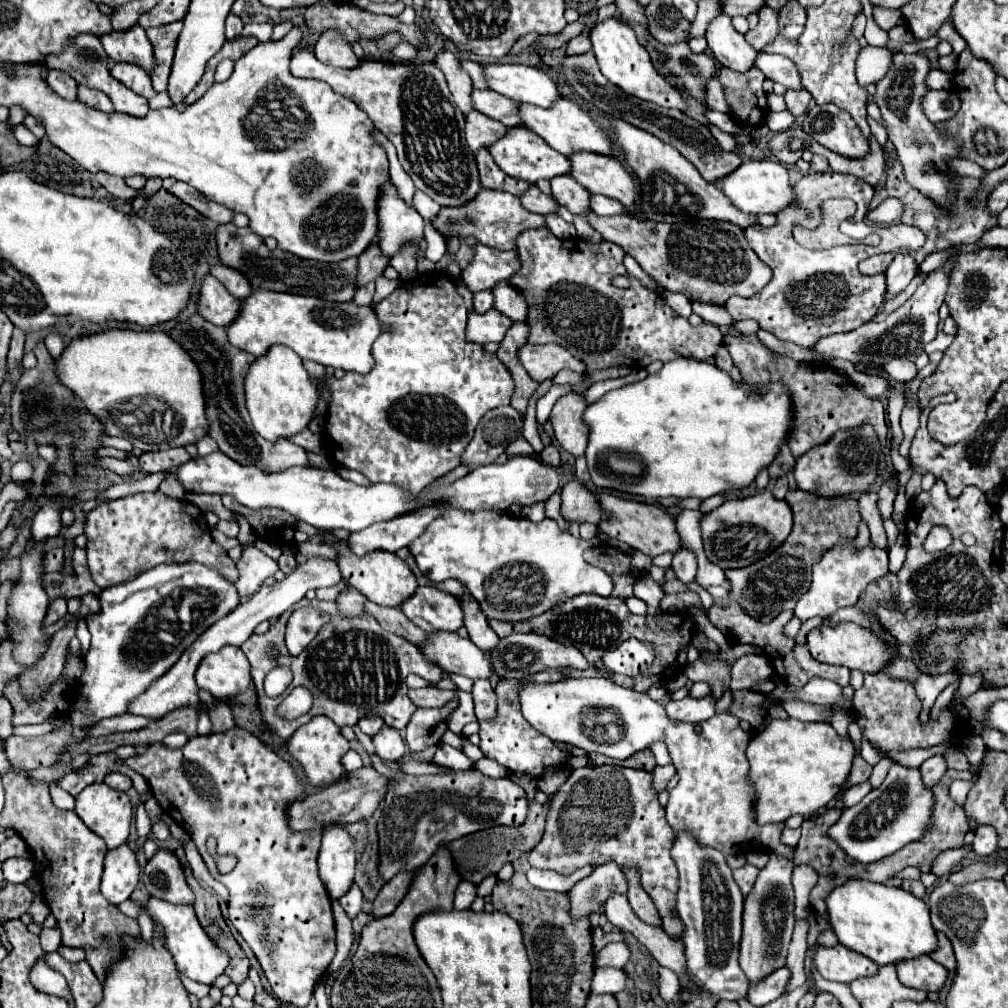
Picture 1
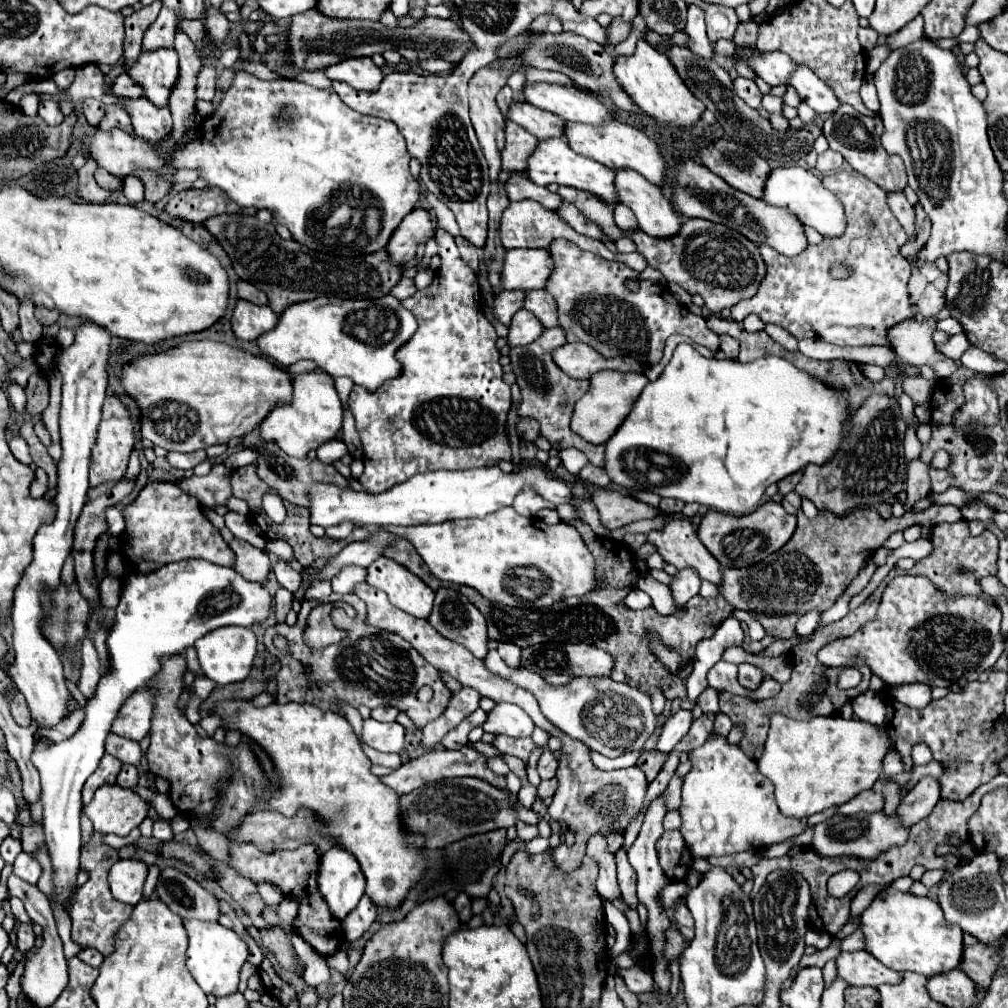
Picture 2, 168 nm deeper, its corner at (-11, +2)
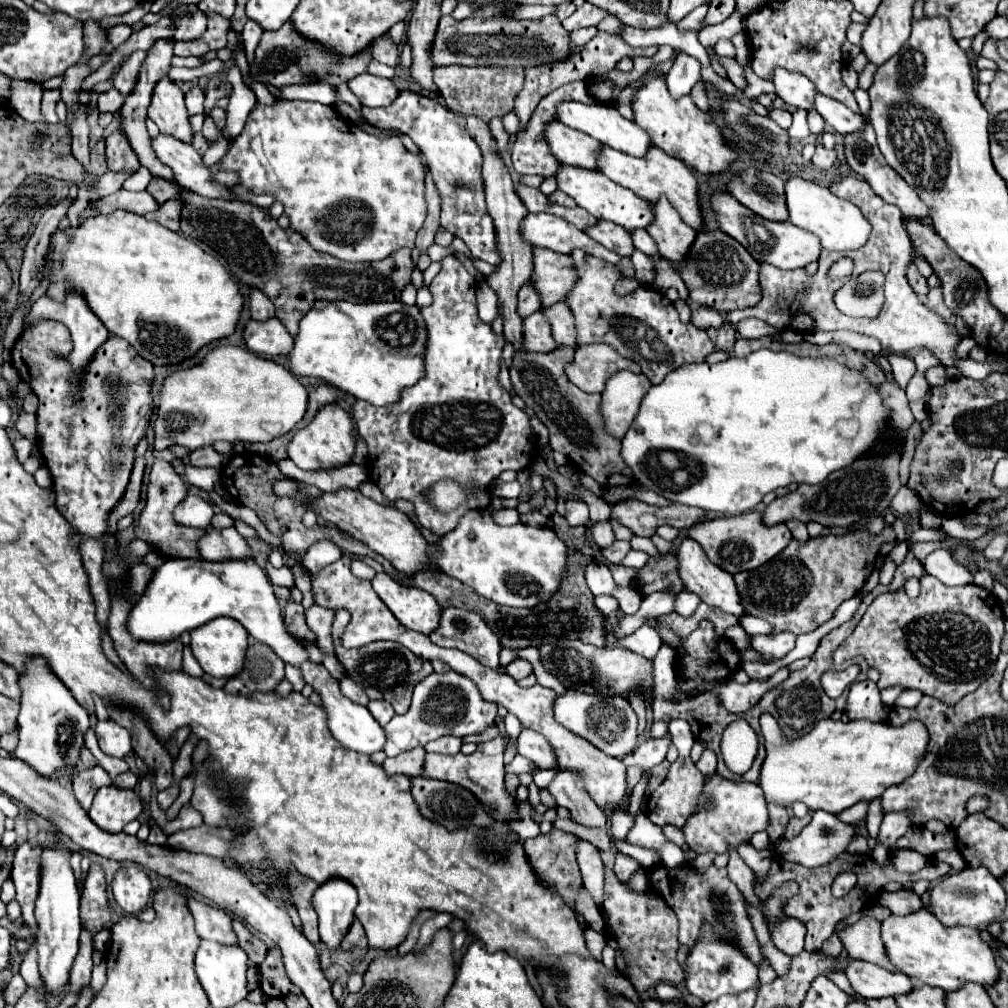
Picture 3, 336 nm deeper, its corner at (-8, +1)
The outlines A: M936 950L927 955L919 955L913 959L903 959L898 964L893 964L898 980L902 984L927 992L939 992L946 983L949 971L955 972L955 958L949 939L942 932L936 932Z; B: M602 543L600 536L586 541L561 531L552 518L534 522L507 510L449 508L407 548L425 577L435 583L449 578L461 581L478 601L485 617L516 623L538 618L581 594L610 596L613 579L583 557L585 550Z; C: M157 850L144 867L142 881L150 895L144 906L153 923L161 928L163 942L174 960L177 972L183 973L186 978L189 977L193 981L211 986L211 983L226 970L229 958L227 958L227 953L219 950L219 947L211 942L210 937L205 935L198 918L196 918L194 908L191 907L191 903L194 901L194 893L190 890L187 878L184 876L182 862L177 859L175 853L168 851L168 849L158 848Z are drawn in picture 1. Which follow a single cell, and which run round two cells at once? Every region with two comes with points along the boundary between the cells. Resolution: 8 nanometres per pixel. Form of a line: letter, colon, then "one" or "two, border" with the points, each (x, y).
A: two, border (928, 956), (939, 962), (949, 970)
B: one
C: two, border (150, 896), (153, 895), (169, 902), (190, 904)

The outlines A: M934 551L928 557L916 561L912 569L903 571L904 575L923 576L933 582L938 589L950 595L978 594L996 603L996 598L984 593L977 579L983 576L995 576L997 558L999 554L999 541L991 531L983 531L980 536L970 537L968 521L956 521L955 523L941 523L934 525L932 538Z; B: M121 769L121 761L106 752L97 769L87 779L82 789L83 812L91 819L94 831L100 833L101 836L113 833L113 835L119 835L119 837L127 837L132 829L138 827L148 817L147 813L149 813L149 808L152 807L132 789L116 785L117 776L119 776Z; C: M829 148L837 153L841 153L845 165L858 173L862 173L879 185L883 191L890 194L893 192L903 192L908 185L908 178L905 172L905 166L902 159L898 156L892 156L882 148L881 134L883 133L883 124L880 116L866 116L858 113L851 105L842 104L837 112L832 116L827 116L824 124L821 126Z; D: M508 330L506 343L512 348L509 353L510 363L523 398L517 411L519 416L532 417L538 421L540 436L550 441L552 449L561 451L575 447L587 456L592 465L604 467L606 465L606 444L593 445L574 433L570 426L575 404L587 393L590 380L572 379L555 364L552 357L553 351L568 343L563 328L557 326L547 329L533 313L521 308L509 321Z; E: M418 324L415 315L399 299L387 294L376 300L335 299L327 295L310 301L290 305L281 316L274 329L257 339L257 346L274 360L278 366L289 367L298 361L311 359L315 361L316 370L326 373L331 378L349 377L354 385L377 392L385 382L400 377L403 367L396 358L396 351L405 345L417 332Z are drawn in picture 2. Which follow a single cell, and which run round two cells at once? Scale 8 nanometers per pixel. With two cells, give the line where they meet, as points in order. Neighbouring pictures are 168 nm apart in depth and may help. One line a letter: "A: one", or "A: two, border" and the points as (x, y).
A: one
B: two, border (115, 784), (100, 786), (94, 792), (89, 802), (84, 805)
C: one
D: two, border (546, 328), (529, 344), (518, 345), (512, 348)
E: one

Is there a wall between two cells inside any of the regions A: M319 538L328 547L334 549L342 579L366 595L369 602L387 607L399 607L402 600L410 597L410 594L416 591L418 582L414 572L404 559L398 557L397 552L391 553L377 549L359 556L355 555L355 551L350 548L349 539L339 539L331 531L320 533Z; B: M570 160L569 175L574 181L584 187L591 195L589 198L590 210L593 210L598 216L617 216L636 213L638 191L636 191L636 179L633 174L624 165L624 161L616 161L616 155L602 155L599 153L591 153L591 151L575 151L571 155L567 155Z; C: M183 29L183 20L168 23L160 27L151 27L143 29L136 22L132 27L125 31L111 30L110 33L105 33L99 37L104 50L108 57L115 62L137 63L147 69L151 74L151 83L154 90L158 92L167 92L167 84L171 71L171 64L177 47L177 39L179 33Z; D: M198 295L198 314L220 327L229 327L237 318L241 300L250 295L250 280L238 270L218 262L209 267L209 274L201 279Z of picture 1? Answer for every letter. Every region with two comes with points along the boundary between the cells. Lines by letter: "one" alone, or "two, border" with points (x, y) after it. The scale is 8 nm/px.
A: one
B: two, border (590, 193), (595, 192), (616, 198), (628, 212)
C: two, border (145, 29), (145, 35), (152, 48), (151, 73)
D: two, border (209, 274), (224, 287), (239, 301)

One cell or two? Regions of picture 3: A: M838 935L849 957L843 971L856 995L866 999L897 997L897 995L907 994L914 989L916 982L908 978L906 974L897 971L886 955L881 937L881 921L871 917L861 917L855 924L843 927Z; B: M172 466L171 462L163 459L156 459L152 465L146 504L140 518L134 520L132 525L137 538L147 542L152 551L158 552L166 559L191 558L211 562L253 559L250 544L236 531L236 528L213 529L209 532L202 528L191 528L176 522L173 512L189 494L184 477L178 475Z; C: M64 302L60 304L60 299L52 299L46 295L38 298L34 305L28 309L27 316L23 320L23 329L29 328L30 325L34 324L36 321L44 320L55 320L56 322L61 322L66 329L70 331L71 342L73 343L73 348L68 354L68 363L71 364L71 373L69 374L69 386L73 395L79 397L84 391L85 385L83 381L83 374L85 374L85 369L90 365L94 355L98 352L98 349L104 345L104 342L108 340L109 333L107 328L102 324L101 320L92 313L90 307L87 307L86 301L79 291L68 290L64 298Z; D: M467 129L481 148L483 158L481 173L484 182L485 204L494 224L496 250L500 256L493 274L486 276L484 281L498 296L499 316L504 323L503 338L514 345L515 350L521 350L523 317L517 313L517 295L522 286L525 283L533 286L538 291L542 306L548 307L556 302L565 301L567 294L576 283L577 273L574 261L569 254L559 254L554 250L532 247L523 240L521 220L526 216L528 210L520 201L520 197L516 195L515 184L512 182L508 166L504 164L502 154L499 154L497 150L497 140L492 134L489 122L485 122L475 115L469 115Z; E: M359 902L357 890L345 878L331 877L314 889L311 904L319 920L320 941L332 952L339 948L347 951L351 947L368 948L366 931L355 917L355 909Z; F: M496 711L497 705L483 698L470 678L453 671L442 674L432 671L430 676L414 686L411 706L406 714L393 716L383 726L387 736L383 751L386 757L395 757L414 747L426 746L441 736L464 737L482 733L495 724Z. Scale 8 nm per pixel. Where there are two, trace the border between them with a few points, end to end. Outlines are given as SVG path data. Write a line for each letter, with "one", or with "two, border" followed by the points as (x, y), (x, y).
A: two, border (849, 959), (855, 958), (870, 961), (876, 965), (896, 971)
B: two, border (206, 530), (197, 541), (197, 550), (201, 558)
C: one
D: two, border (533, 247), (531, 250), (531, 270), (526, 280), (527, 282)
E: two, border (355, 917), (341, 938), (340, 947)
F: one

